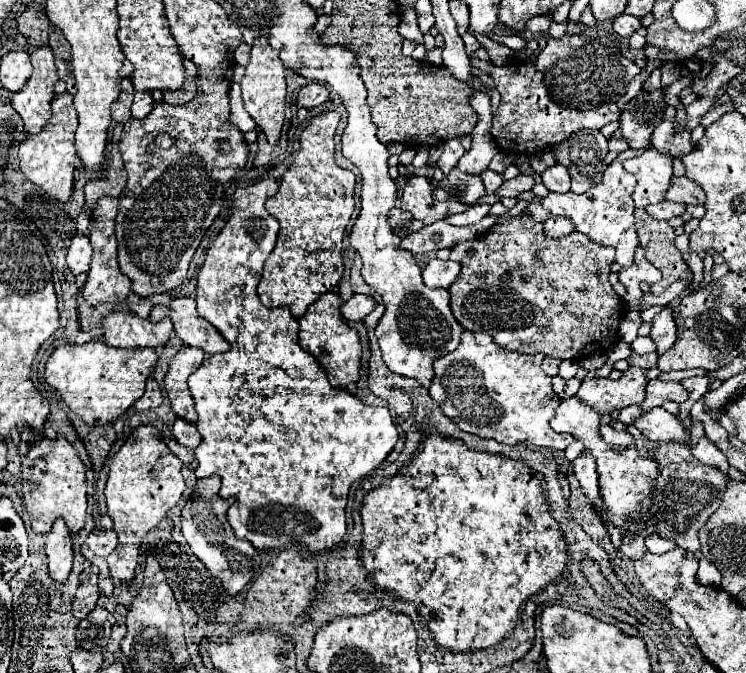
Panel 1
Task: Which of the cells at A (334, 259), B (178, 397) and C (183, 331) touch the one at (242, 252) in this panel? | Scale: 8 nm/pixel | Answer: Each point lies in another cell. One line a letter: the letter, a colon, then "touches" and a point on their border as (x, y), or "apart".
A: touches (269, 255)
B: touches (189, 389)
C: touches (215, 328)

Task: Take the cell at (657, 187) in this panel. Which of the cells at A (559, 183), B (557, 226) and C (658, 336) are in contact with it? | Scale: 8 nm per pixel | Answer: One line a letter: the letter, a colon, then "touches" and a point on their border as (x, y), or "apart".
A: apart
B: apart
C: apart

